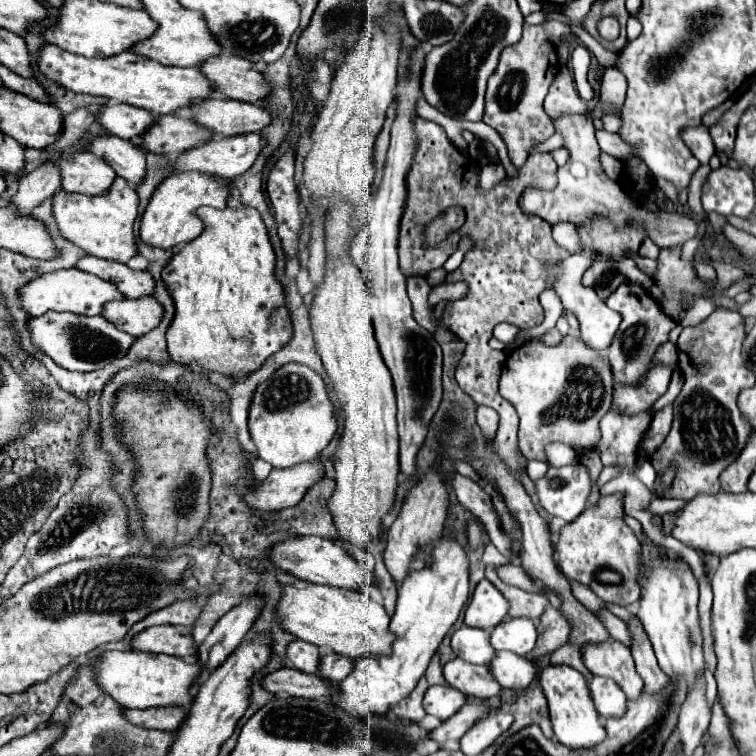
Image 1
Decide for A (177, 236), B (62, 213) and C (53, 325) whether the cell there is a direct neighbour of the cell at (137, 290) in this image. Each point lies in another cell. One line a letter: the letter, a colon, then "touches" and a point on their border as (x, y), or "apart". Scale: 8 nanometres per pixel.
A: apart
B: touches (106, 259)
C: apart

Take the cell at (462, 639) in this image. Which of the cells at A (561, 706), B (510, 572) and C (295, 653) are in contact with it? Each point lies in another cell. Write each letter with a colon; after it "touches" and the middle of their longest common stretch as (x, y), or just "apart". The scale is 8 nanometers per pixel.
A: apart
B: apart
C: apart

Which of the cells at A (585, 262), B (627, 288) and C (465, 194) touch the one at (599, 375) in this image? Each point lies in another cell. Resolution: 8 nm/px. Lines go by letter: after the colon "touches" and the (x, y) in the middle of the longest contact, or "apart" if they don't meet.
A: touches (587, 345)
B: touches (611, 371)
C: touches (513, 407)

